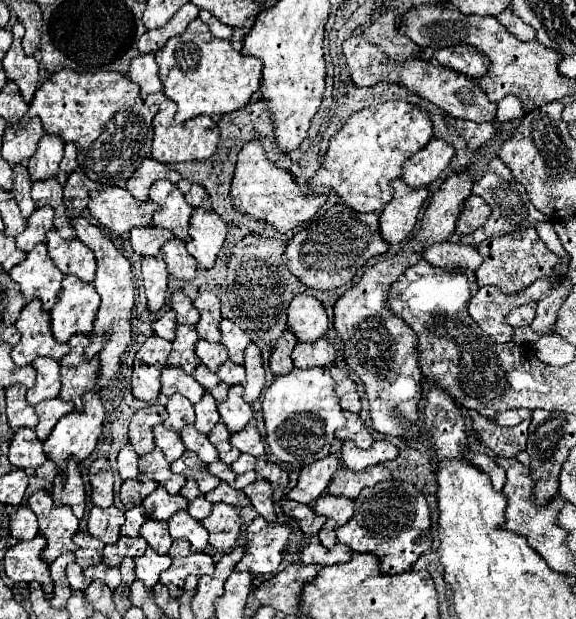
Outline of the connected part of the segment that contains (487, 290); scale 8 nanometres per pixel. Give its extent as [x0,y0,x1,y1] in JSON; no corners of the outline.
[469,279,551,343]

